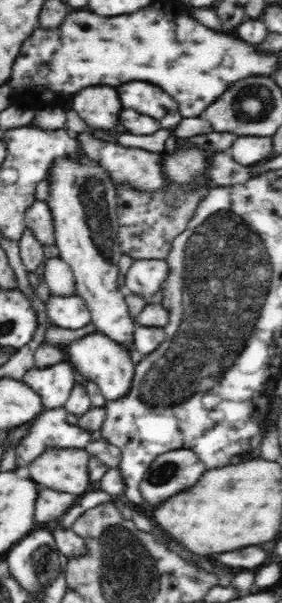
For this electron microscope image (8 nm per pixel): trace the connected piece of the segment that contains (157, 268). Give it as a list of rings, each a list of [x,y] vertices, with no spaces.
[[[135,260],[125,275],[124,288],[129,293],[148,299],[158,293],[167,272],[168,265],[164,260]]]

